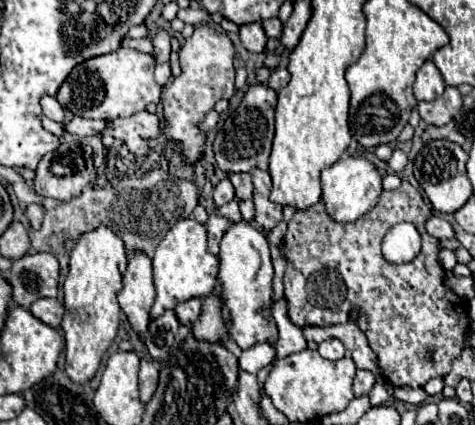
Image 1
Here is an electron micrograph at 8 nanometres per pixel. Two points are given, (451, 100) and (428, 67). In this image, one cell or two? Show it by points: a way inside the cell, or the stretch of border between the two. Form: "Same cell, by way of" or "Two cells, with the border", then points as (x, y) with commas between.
Two cells, with the border (417, 102), (430, 102), (434, 99), (437, 99), (438, 97), (441, 97), (444, 94), (445, 88), (447, 86)

